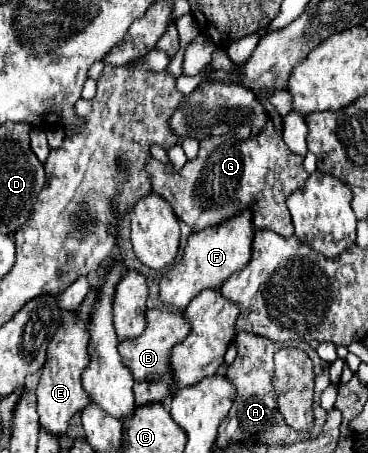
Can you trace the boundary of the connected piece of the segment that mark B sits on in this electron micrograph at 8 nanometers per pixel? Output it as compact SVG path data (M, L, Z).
M147 309L147 327L143 335L131 341L119 343L119 353L127 369L135 377L135 385L139 387L139 405L165 403L175 395L175 375L171 375L171 347L181 343L189 335L189 323L181 313L171 313L163 309Z

